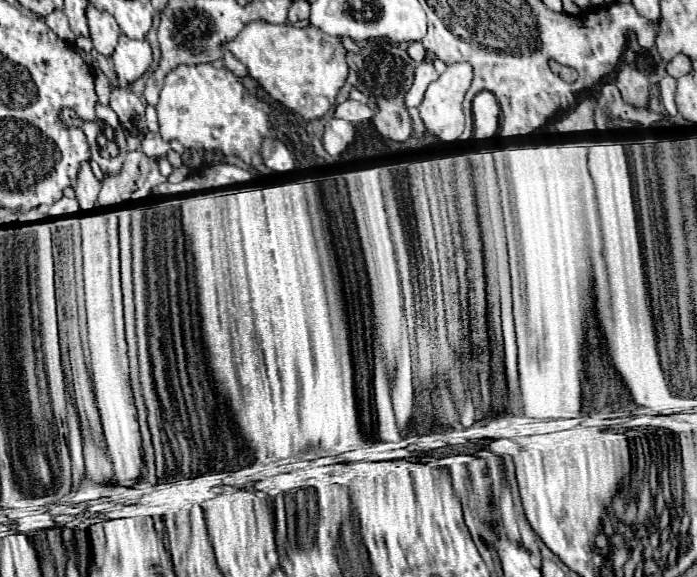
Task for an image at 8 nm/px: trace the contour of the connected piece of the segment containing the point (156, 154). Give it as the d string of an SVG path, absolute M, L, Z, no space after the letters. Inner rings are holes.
M147 133L145 139L143 139L141 149L143 149L143 153L145 153L147 157L151 157L151 159L161 159L161 157L167 155L167 151L169 151L171 147L169 147L167 141L161 139L159 133Z

